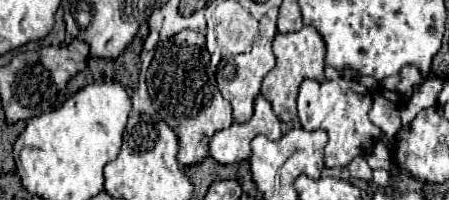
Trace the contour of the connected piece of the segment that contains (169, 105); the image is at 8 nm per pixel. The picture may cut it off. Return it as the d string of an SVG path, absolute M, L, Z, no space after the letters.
M183 30L179 34L175 34L173 38L169 38L161 50L155 50L153 62L147 70L147 92L151 96L153 108L159 114L159 118L163 122L167 122L173 132L179 138L179 154L177 154L177 162L183 166L189 164L199 164L209 156L209 140L215 132L229 128L233 124L233 114L231 114L231 104L221 96L215 80L207 80L207 76L211 74L209 70L209 52L205 48L205 36L201 32L195 30Z

